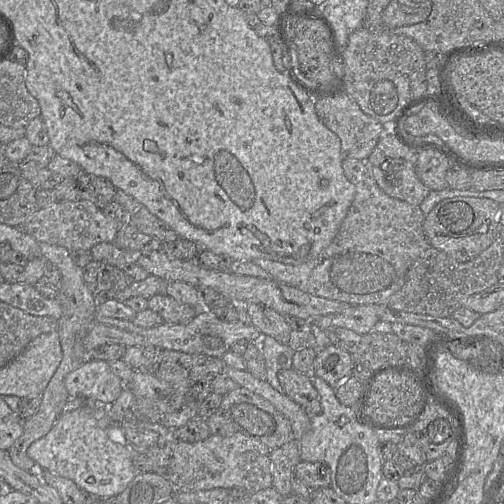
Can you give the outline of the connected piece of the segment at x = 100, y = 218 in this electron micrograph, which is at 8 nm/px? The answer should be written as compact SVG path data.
M87 199L75 201L58 200L35 212L21 228L37 242L65 247L70 252L90 251L101 242L113 243L123 221L111 219L93 202Z

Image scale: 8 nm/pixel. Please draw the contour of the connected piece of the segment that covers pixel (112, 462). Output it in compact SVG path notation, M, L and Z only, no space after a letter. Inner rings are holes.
M93 404L60 414L50 431L33 442L27 449L27 455L36 464L38 472L48 471L67 478L90 498L96 499L120 494L134 479L138 471L132 463L132 452L125 443L113 441L107 431L98 426L98 421L93 417Z

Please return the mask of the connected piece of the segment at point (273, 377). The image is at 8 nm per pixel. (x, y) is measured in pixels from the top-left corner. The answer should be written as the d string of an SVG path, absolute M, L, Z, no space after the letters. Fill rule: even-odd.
M265 335L260 339L260 346L265 358L266 381L279 393L284 394L284 390L278 380L278 372L282 369L292 368L292 360L295 351L285 343L281 343L275 338ZM284 355L284 364L278 362L278 357Z

